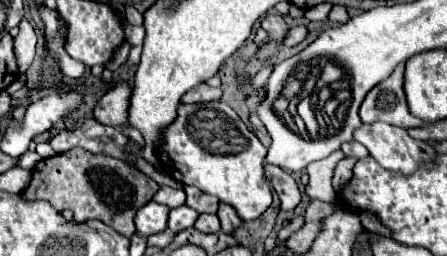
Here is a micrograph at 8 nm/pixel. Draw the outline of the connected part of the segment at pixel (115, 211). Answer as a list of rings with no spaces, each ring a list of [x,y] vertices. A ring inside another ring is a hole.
[[[74,147],[66,153],[42,159],[34,173],[28,189],[22,193],[26,199],[46,199],[56,211],[72,209],[74,221],[84,223],[88,219],[100,219],[124,237],[134,235],[134,213],[152,199],[158,191],[158,183],[132,169],[120,159],[108,155],[94,155],[82,147]]]

